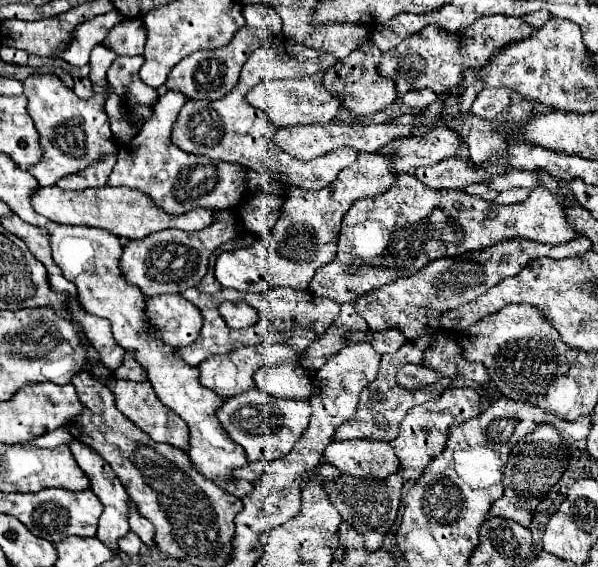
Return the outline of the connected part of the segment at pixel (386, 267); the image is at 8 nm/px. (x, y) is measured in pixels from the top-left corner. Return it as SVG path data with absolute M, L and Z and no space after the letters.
M398 175L396 183L380 197L360 199L350 211L344 215L340 235L338 235L338 255L332 263L320 267L316 271L310 289L314 295L328 297L336 303L352 303L368 291L378 289L384 283L396 281L400 277L408 277L412 271L422 269L426 263L438 257L456 257L466 251L478 251L488 245L494 245L502 239L524 237L540 243L558 245L576 237L576 231L566 221L560 199L556 199L546 187L536 187L524 203L518 205L496 205L492 201L484 201L476 195L468 195L464 191L434 191L422 185L414 175Z

